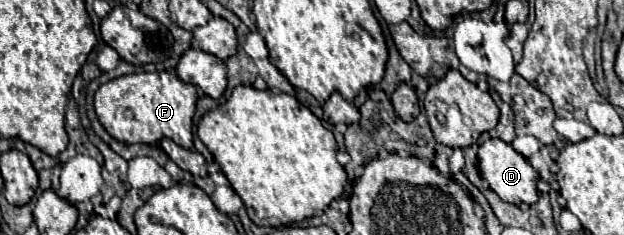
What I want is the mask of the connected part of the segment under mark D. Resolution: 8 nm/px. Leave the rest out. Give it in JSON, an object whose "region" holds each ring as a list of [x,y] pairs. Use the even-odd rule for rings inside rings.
{"region":[[[488,139],[480,145],[478,149],[478,169],[482,179],[490,185],[492,191],[498,193],[500,199],[514,203],[514,205],[532,205],[538,201],[538,173],[536,169],[528,163],[526,157],[514,151],[510,143],[504,143],[502,139]]]}

